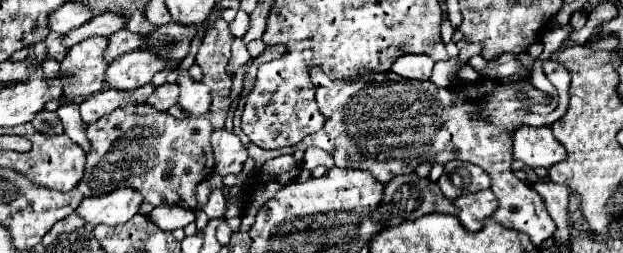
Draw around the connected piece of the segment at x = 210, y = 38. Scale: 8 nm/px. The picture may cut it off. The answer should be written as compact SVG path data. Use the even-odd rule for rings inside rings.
M217 19L211 27L211 31L203 37L203 43L199 47L195 63L203 71L201 83L211 89L211 125L213 129L221 129L225 125L231 101L231 79L225 75L225 65L231 55L231 43L233 35L229 29L229 23L223 19Z

